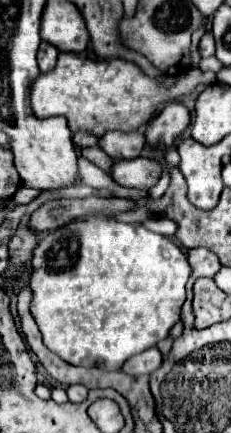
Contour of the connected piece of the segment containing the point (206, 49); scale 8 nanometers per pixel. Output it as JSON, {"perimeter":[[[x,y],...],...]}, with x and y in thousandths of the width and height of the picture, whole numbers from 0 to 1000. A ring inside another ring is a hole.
{"perimeter":[[[909,72],[883,76],[883,85],[866,90],[866,99],[857,99],[857,118],[866,118],[874,132],[909,132],[909,127],[926,127],[926,85],[918,85]]]}

